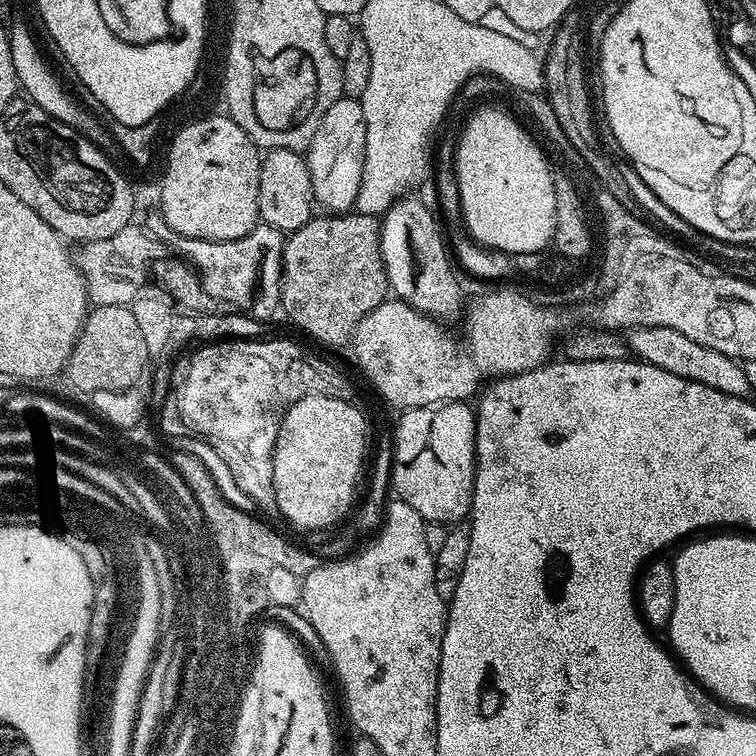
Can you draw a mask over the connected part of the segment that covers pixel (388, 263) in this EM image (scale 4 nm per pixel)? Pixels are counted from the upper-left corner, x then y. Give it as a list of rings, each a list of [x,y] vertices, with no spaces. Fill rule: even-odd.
[[[416,194],[401,196],[395,206],[384,213],[380,225],[380,249],[388,275],[388,287],[395,299],[412,305],[423,316],[430,316],[437,322],[449,322],[456,315],[456,319],[461,315],[466,299],[460,293],[460,284],[452,273],[453,261],[446,240],[440,237],[440,228],[431,210]]]

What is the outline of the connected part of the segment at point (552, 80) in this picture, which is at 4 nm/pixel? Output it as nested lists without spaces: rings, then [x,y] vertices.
[[[569,14],[560,21],[555,29],[556,37],[548,48],[548,57],[543,57],[544,88],[548,92],[547,103],[556,116],[559,131],[568,139],[568,144],[581,156],[583,163],[597,179],[603,181],[614,175],[614,164],[599,152],[600,144],[596,141],[596,132],[592,129],[592,108],[588,105],[588,76],[584,73],[584,54],[586,40],[582,28],[576,25],[575,15]]]

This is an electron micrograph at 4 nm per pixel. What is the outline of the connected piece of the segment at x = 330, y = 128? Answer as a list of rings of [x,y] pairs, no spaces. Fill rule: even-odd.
[[[341,98],[322,114],[322,122],[306,149],[312,195],[321,209],[332,214],[347,214],[356,206],[358,186],[366,154],[366,118],[359,99]]]

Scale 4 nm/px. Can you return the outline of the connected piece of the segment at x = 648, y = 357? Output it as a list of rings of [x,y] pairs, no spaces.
[[[642,326],[631,329],[626,339],[629,353],[635,359],[643,360],[650,366],[658,366],[658,370],[678,374],[678,378],[686,378],[690,382],[710,386],[722,394],[743,397],[749,395],[744,364],[741,361],[730,358],[726,354],[718,354],[718,350],[710,350],[710,346],[701,346],[699,342],[686,338],[686,334],[666,330],[666,326]]]

